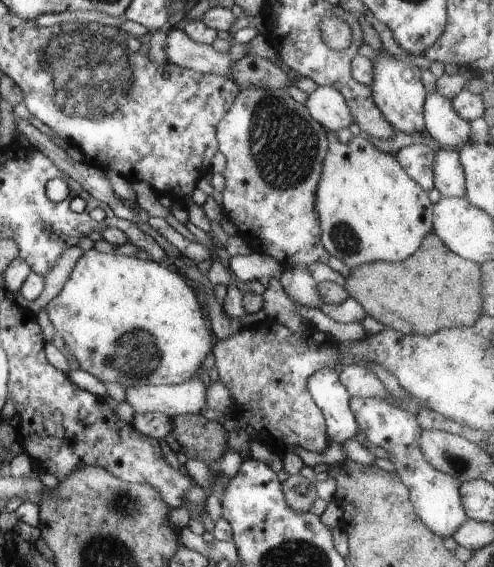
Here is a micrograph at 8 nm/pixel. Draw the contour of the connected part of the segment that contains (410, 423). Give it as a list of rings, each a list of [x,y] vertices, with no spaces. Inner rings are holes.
[[[354,396],[350,400],[350,409],[354,412],[360,430],[366,434],[369,445],[384,448],[390,453],[394,463],[394,472],[409,488],[410,498],[418,518],[434,533],[443,539],[449,539],[454,531],[468,519],[459,493],[459,482],[449,474],[436,470],[417,445],[421,426],[414,415],[392,405],[380,396],[365,398]]]

